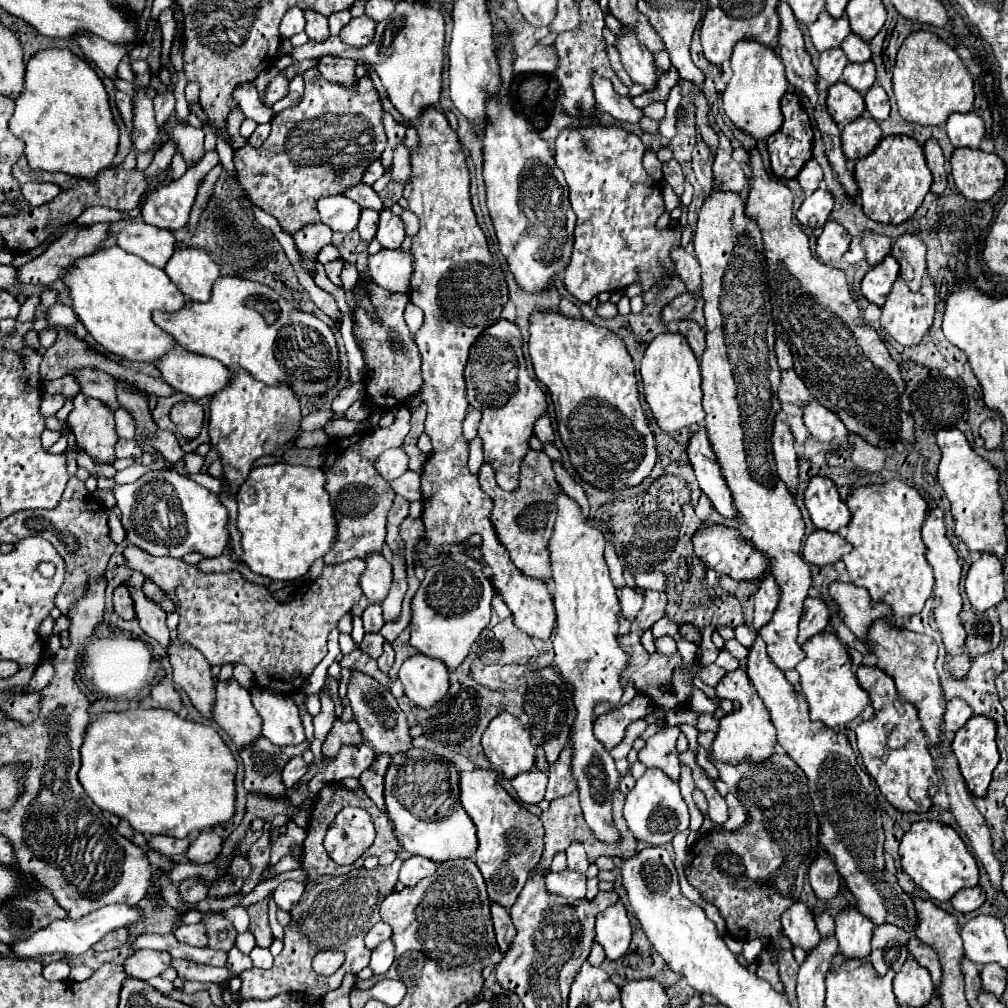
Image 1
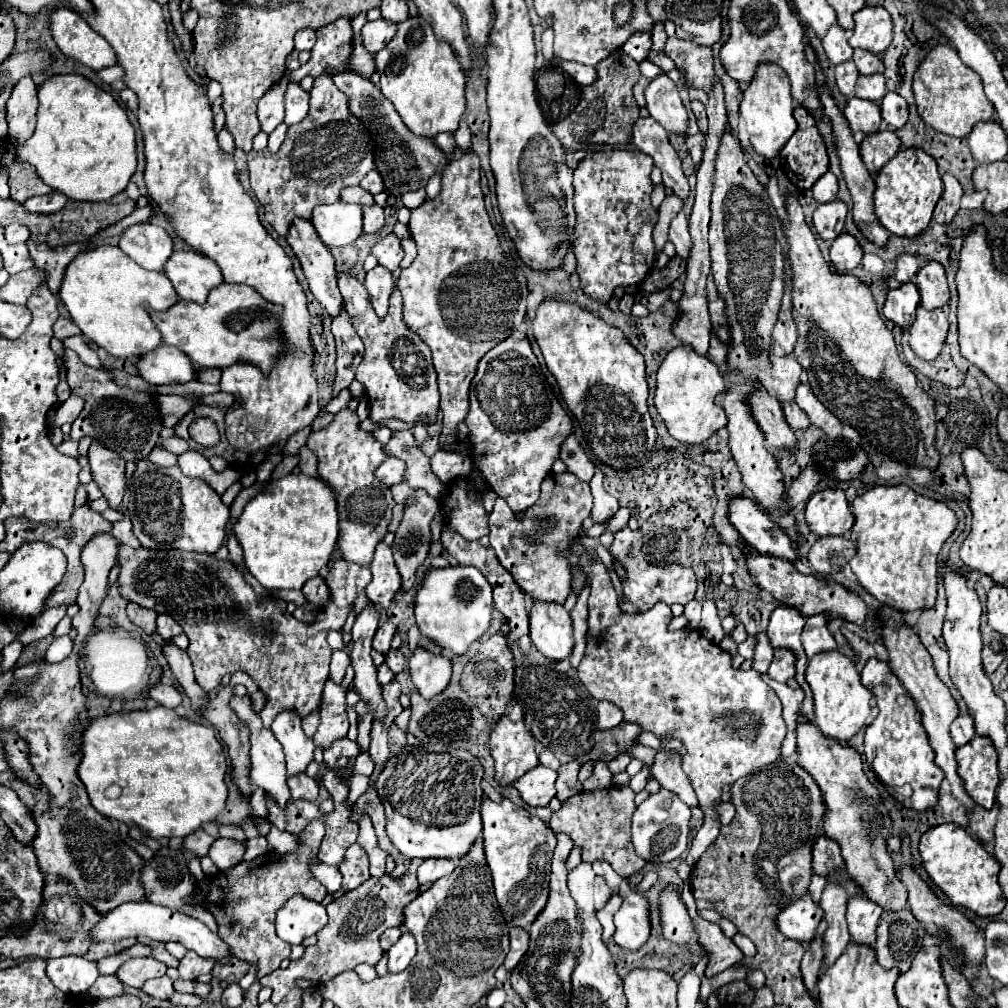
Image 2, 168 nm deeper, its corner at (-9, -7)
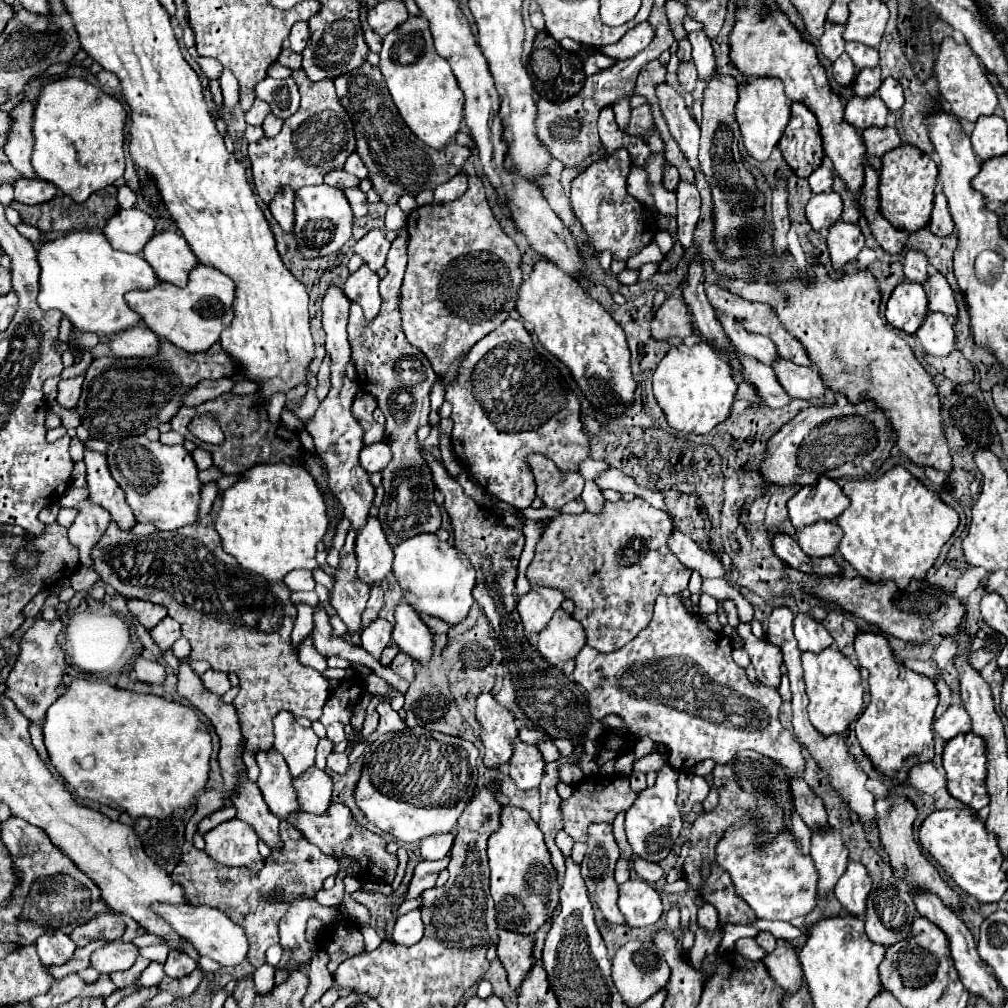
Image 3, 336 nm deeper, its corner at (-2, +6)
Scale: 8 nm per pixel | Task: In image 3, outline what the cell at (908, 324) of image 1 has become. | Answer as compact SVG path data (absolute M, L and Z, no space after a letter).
M929 313L917 331L915 339L925 347L929 355L945 357L951 351L957 349L957 335L953 329L953 319L941 315L941 313Z

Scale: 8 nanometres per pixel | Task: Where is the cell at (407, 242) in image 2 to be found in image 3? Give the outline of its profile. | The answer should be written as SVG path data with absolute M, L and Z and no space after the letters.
M401 235L389 249L387 255L387 275L381 279L381 297L383 305L379 315L373 321L367 321L361 313L361 307L351 305L349 311L349 341L353 347L353 361L357 367L357 379L363 389L371 393L379 409L385 415L385 437L391 447L393 459L381 471L385 497L379 507L379 521L387 541L397 545L397 541L405 541L405 537L413 537L417 533L435 533L441 527L441 509L433 501L433 475L427 459L423 457L423 447L417 441L417 429L427 425L429 417L429 391L435 383L437 375L427 361L427 357L413 347L403 333L401 327L401 285L407 267L407 237Z

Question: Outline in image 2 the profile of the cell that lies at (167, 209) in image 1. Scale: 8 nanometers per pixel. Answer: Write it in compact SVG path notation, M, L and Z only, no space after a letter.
M226 128L218 134L218 144L220 144L220 148L222 148L226 154L234 156L234 138L232 138L232 134L228 134Z

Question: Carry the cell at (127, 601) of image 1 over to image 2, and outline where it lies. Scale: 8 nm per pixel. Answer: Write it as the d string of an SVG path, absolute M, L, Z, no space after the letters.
M128 602L128 618L132 624L140 626L146 634L152 634L154 628L156 628L156 612L154 610L148 610L148 608L142 608L140 604L136 602Z

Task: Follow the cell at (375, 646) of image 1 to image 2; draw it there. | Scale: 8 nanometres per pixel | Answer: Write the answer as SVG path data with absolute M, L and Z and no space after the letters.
M388 650L388 652L384 654L384 660L386 660L386 664L390 666L390 670L392 670L394 674L398 674L398 672L402 670L404 658L402 658L402 652L400 652L400 650Z

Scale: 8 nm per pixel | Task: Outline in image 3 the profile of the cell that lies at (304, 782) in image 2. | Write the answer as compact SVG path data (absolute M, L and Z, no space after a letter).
M313 767L313 769L309 769L309 773L305 773L305 777L297 777L293 787L297 789L301 807L307 813L323 815L329 809L333 783L325 771Z

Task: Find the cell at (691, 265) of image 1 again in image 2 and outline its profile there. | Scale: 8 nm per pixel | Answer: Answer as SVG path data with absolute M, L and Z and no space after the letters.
M680 212L672 224L670 224L670 242L676 246L676 254L682 260L690 260L690 248L692 248L692 238L688 232L688 220L684 218L684 212Z

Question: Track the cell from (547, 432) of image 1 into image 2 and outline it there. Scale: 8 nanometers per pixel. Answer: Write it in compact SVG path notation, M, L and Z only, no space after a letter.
M570 436L568 440L562 442L560 446L560 460L566 464L566 468L576 474L578 478L590 482L590 478L594 476L594 464L588 458L588 454L584 452L584 448L580 446L580 442Z

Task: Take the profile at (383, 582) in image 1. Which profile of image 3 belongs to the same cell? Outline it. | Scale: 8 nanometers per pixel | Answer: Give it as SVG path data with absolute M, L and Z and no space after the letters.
M367 517L367 523L357 531L355 555L359 561L357 575L369 585L379 583L391 571L393 551L377 517Z

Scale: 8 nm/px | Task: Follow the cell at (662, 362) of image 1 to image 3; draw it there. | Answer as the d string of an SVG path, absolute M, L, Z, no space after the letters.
M687 341L671 347L657 365L657 371L653 373L653 393L673 429L687 433L709 433L731 415L737 383L721 353L715 353L709 343Z

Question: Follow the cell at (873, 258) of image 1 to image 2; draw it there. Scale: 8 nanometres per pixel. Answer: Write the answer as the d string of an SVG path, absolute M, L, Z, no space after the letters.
M900 254L896 258L896 270L894 270L894 280L896 282L910 282L912 276L916 274L916 270L920 268L920 262L912 256L912 254Z

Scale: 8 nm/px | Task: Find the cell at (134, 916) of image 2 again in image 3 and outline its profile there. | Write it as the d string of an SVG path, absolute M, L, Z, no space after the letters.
M153 905L153 909L157 909L165 919L169 919L169 925L173 925L173 929L185 939L189 939L199 955L207 955L221 965L239 965L247 959L249 943L245 931L237 923L233 923L223 911L195 905Z

